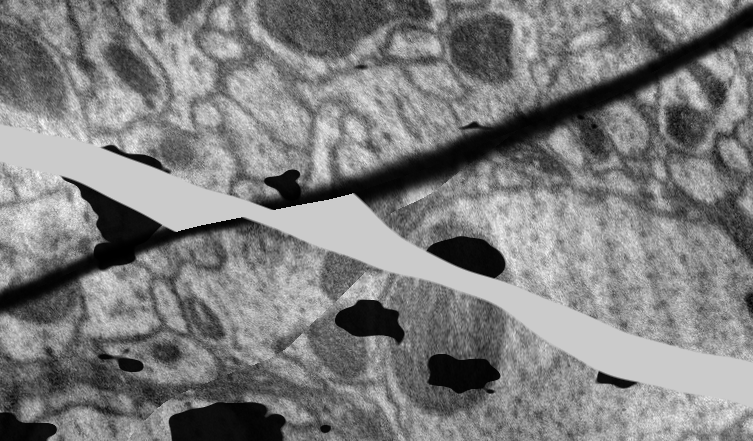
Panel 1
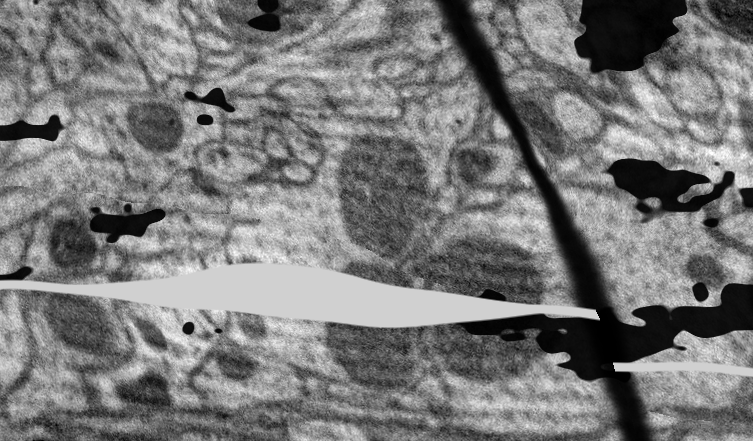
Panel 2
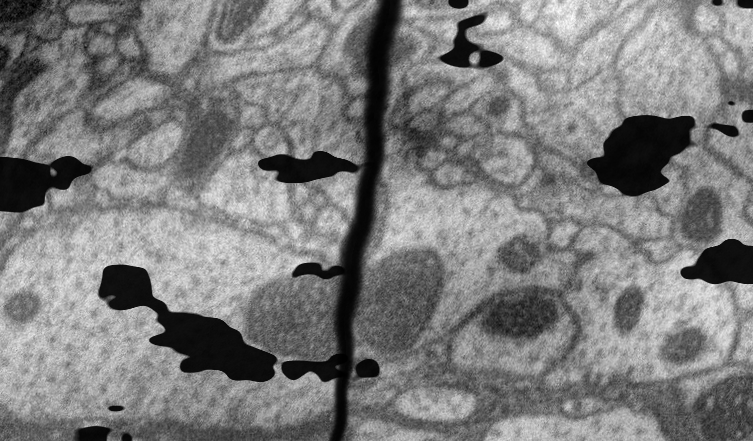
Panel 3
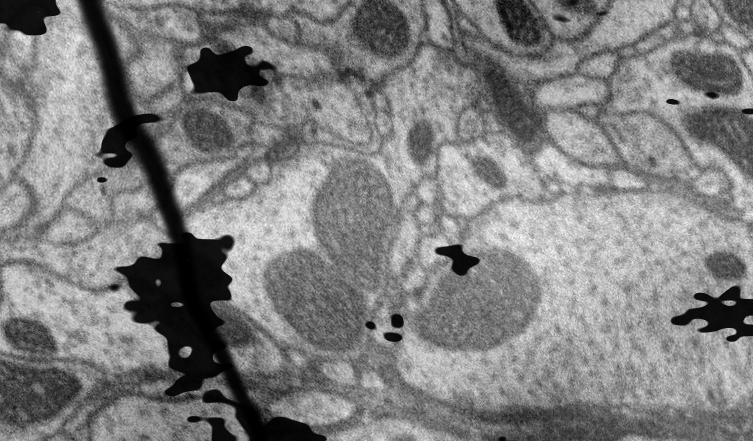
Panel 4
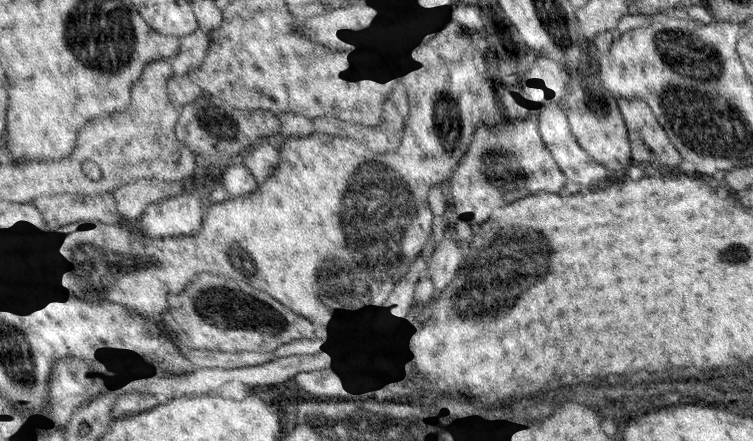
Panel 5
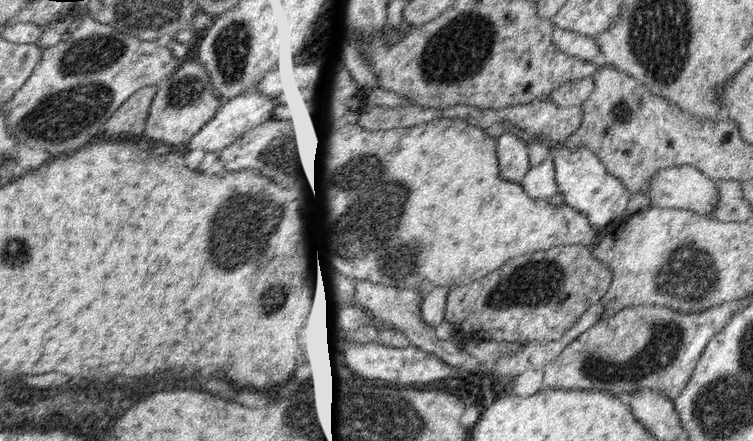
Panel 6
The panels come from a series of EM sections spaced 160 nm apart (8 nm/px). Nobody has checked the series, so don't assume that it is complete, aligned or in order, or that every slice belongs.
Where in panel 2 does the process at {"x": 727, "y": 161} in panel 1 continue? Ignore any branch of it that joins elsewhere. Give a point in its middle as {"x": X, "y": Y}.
{"x": 629, "y": 80}

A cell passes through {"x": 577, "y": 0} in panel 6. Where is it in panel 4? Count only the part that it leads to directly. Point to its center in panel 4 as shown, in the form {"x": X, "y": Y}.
{"x": 179, "y": 23}

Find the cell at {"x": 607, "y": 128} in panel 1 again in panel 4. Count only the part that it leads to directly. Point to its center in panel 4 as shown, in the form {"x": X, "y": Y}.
{"x": 581, "y": 139}

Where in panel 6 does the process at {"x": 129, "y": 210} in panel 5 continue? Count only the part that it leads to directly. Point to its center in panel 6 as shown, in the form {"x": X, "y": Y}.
{"x": 679, "y": 188}

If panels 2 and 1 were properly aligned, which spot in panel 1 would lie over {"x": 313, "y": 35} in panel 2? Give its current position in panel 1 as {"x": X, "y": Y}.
{"x": 332, "y": 61}

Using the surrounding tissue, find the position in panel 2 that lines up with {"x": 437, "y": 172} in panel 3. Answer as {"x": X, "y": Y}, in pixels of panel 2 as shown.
{"x": 284, "y": 162}

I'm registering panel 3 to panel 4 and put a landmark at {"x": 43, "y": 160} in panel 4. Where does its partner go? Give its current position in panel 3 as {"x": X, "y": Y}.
{"x": 730, "y": 169}

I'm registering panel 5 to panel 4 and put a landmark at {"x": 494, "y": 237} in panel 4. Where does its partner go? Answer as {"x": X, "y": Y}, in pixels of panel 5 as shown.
{"x": 512, "y": 233}

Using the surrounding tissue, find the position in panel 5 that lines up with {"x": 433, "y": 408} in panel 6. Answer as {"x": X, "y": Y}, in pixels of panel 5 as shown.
{"x": 328, "y": 407}

